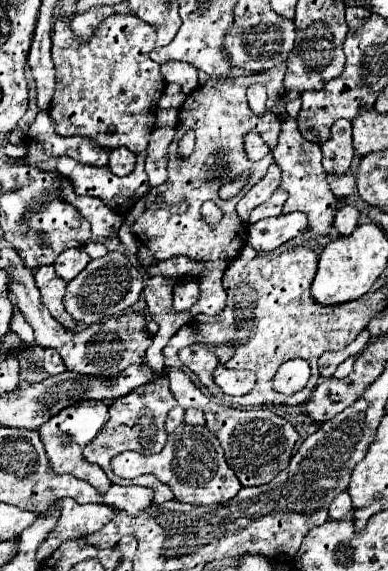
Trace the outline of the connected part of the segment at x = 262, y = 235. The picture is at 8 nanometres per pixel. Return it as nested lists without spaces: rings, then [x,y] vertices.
[[[303,211],[261,219],[249,227],[247,243],[253,245],[257,251],[273,251],[289,239],[305,233],[309,227],[307,221],[309,219]]]

